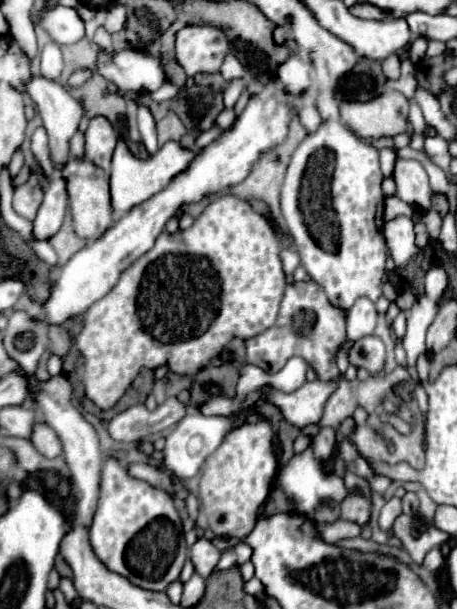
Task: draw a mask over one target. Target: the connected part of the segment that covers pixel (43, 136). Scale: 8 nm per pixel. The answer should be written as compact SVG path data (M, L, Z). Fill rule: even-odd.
M39 127L33 137L31 137L31 151L35 155L35 161L39 165L43 165L43 171L49 175L49 177L57 177L59 173L55 171L51 159L49 159L49 141L47 141L47 133L43 127Z

